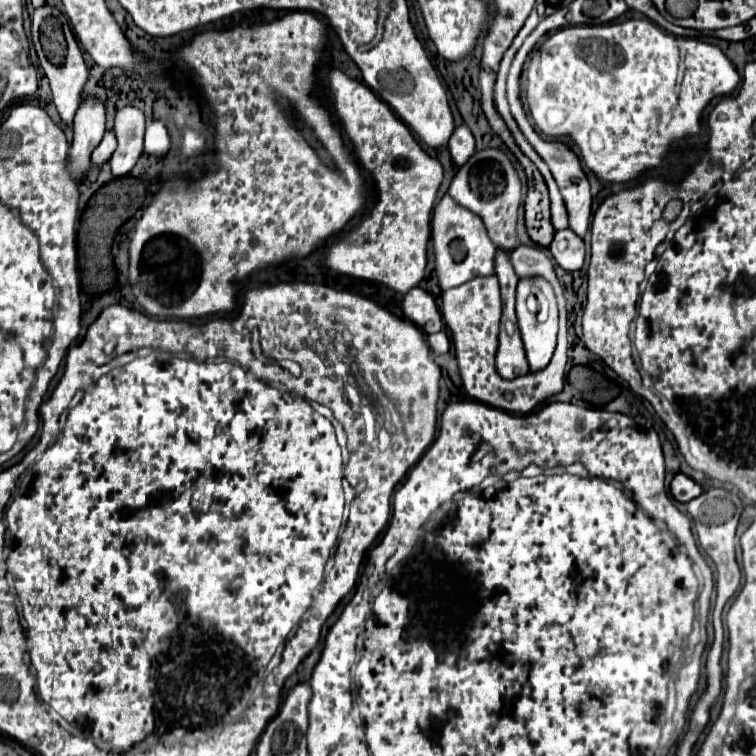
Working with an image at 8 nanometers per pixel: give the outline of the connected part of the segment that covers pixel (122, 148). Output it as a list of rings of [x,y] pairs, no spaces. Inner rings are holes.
[[[123,107],[115,115],[113,133],[117,137],[117,149],[109,161],[113,177],[129,175],[137,159],[143,153],[145,135],[145,115],[137,107]]]

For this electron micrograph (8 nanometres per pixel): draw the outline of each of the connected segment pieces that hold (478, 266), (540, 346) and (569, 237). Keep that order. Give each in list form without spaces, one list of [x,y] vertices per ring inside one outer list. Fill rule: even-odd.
[[[445,195],[433,211],[431,243],[435,251],[435,273],[439,279],[439,287],[443,291],[451,287],[459,287],[473,277],[495,275],[497,247],[489,241],[483,221],[475,213],[461,209],[449,195]]]
[[[523,279],[517,285],[517,319],[519,333],[525,343],[525,353],[529,361],[529,369],[541,371],[549,365],[555,345],[557,345],[557,303],[551,285],[545,279]],[[531,287],[543,291],[549,301],[549,319],[545,323],[537,323],[537,307],[531,307],[535,301]]]
[[[571,229],[557,231],[549,245],[549,251],[557,261],[557,265],[563,267],[565,271],[577,271],[583,267],[583,257],[585,257],[583,239],[577,237]]]

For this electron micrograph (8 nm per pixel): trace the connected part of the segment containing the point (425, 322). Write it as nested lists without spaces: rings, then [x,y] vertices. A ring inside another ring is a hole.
[[[415,287],[411,289],[405,299],[403,299],[403,313],[409,321],[413,321],[425,335],[431,335],[431,333],[437,333],[443,329],[443,319],[441,319],[441,313],[437,309],[437,303],[435,299]]]

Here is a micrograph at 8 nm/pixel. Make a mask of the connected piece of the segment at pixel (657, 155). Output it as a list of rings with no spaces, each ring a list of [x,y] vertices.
[[[651,19],[601,25],[568,25],[549,35],[529,59],[520,80],[520,98],[535,130],[547,139],[567,135],[581,151],[591,173],[604,183],[629,183],[645,171],[666,167],[665,157],[687,137],[697,137],[705,107],[715,97],[731,95],[741,73],[712,43],[675,36]]]

